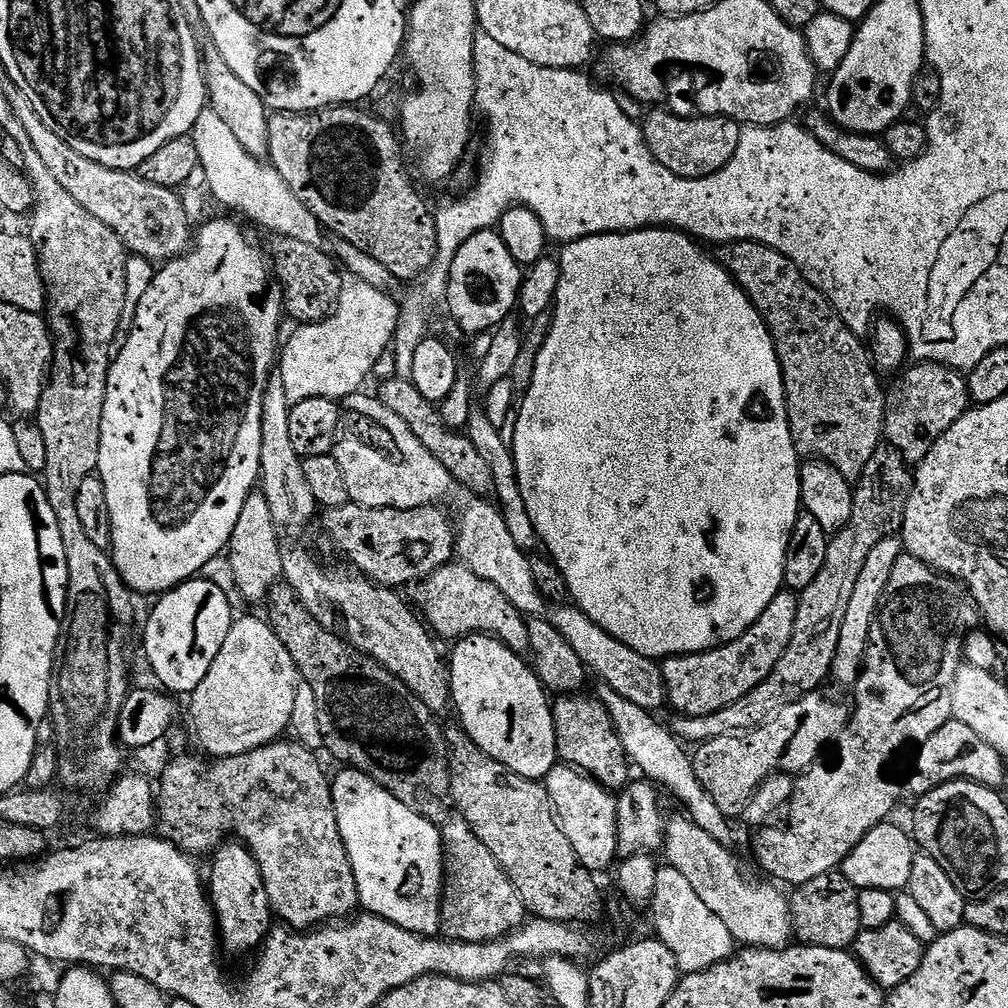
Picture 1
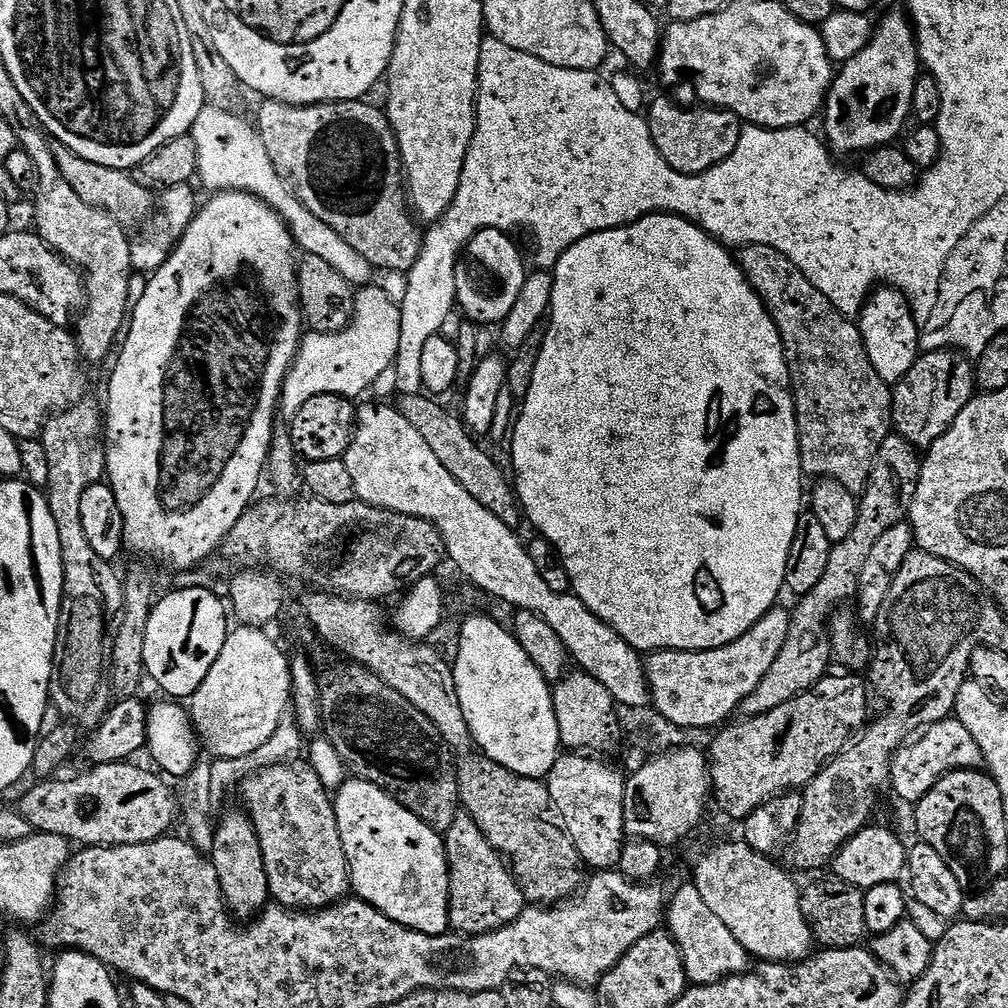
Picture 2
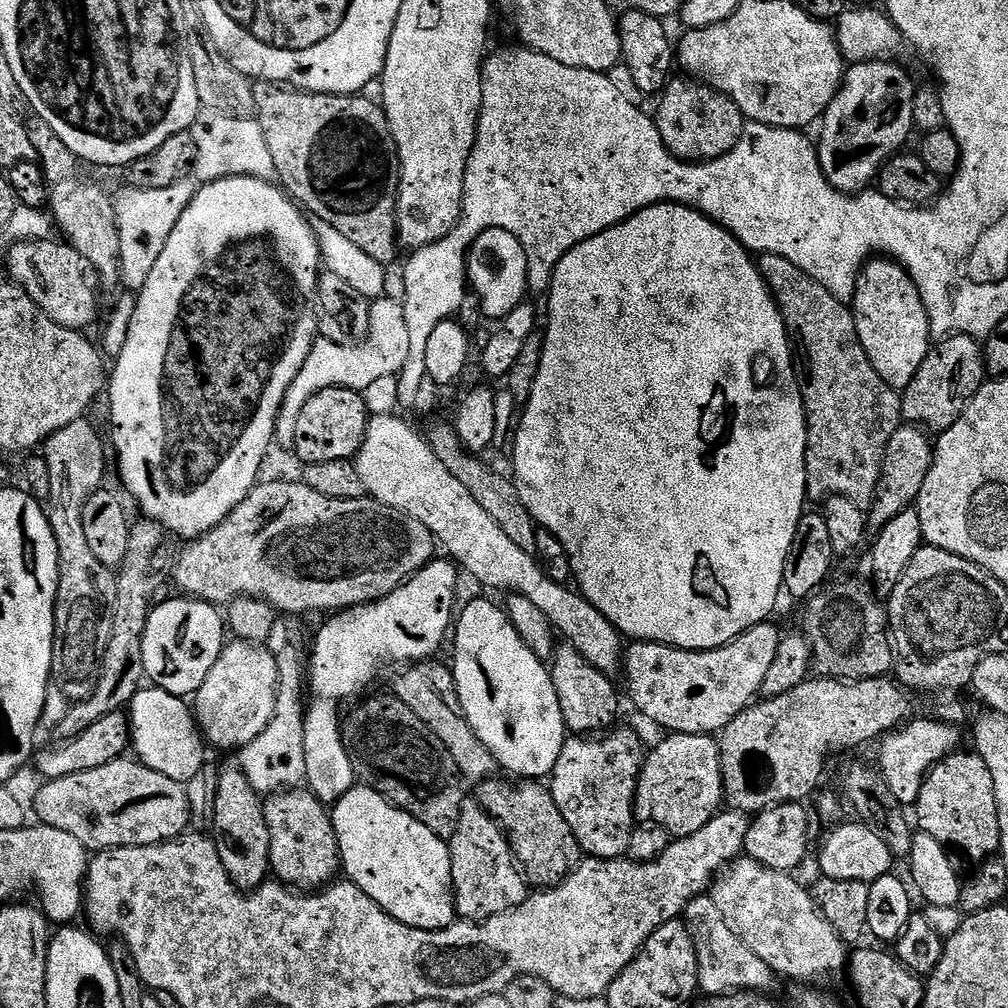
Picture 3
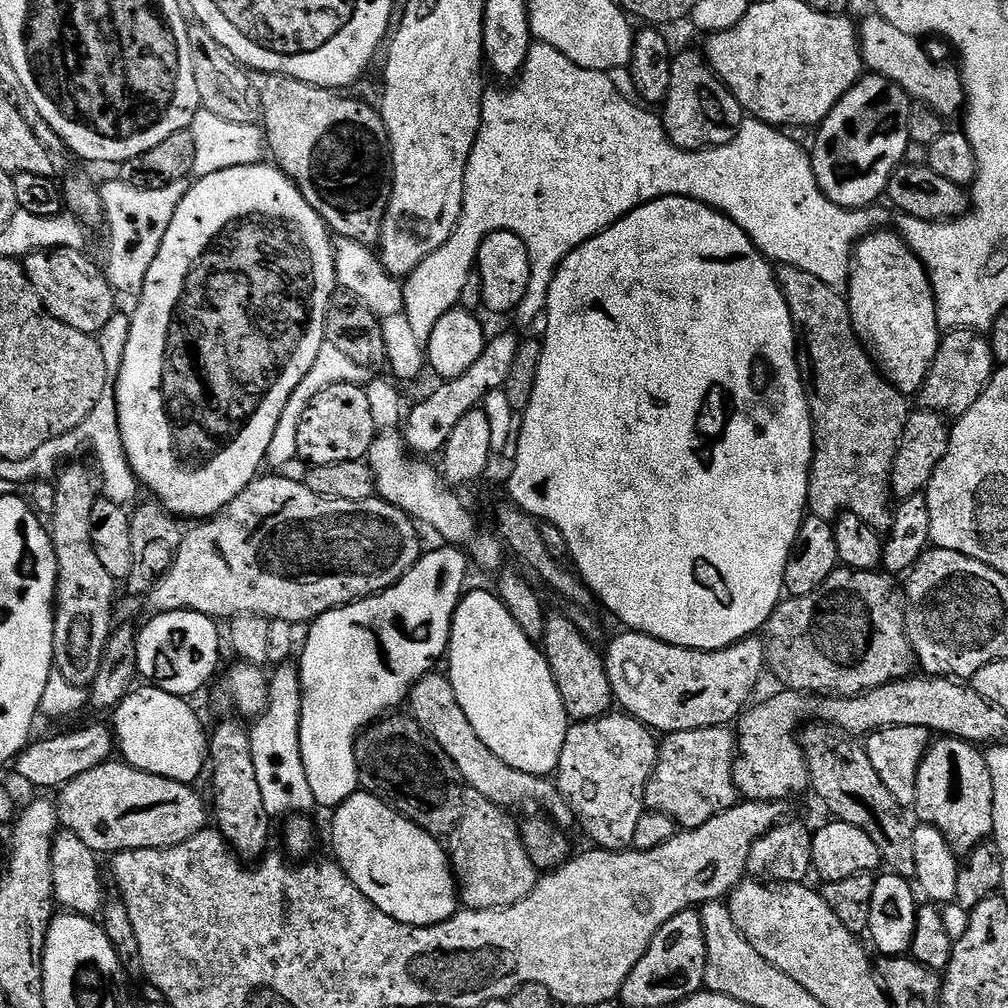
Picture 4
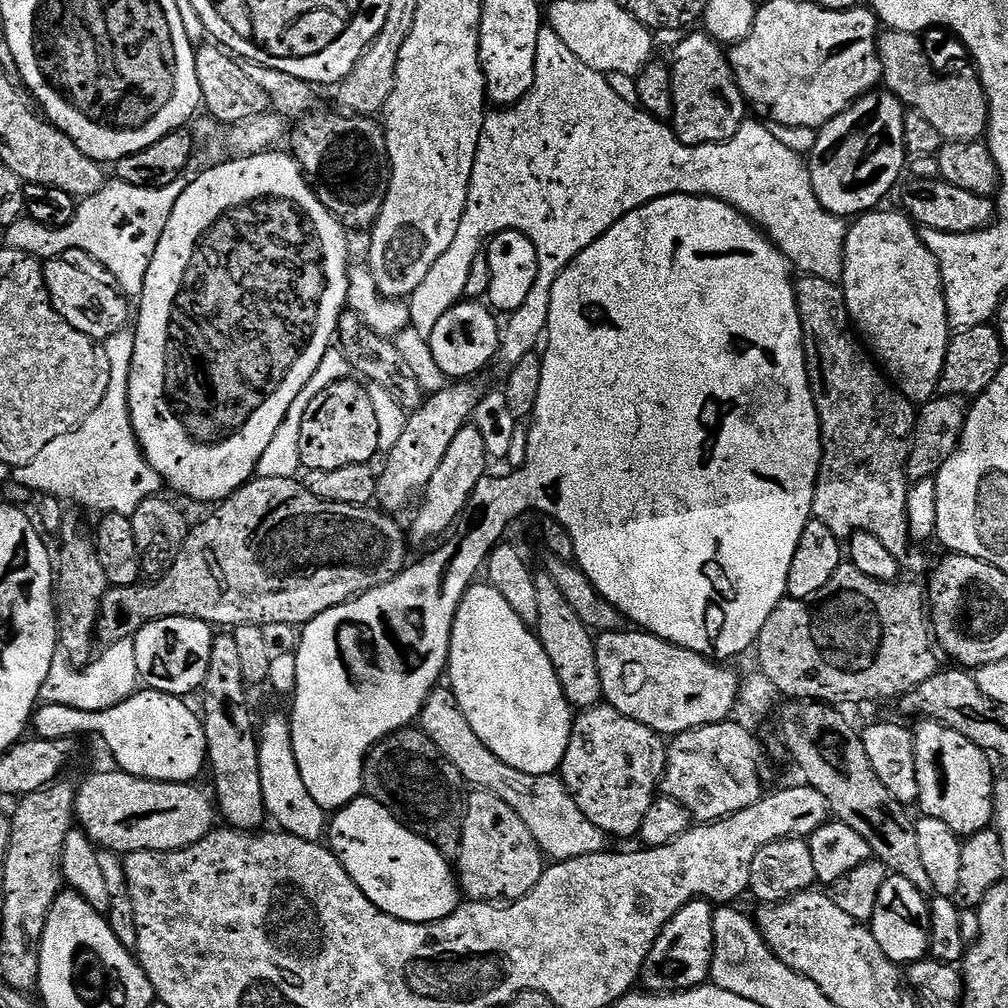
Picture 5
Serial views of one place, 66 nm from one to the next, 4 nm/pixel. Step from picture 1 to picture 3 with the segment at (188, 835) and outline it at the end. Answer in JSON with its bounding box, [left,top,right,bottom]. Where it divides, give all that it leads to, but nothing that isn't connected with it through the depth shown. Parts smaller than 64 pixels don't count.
[264,787,342,890]

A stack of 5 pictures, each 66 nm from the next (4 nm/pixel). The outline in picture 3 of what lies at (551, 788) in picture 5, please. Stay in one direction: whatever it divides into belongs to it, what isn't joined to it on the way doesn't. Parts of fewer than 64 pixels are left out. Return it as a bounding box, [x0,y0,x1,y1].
[394,662,498,782]

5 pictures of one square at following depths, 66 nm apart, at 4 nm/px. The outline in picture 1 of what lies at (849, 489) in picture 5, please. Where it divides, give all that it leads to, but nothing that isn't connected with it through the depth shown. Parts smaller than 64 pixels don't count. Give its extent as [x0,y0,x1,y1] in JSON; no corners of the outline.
[719,240,886,482]

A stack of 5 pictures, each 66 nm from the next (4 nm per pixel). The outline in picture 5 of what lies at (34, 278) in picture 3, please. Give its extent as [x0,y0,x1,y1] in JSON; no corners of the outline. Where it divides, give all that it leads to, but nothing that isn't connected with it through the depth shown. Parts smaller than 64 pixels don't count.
[43,248,129,342]

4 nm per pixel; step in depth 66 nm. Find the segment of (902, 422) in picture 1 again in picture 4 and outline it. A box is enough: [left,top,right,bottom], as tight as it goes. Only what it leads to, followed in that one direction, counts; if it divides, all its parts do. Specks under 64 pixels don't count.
[918,328,998,418]

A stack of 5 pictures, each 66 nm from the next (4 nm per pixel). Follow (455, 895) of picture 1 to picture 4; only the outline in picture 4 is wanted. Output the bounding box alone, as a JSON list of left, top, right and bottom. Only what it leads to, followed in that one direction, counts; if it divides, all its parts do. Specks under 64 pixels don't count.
[450,795,538,910]

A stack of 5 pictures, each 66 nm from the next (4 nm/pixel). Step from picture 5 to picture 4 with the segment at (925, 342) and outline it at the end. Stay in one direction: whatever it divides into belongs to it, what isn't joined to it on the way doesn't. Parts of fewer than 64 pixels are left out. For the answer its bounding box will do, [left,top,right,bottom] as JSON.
[846,231,942,398]

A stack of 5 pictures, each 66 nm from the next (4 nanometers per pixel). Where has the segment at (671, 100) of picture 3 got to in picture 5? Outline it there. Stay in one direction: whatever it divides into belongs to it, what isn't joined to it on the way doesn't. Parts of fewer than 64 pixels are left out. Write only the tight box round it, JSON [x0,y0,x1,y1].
[670,30,746,146]

